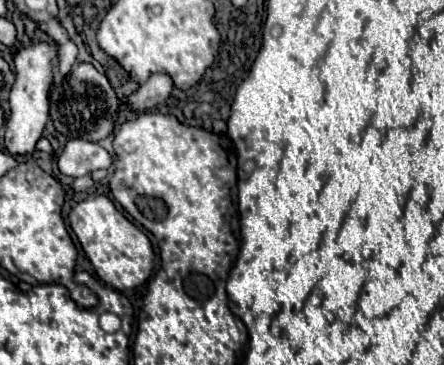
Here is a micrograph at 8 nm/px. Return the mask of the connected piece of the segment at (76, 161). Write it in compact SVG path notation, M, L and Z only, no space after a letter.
M68 139L58 157L60 173L70 177L82 177L92 173L94 169L106 169L110 167L110 163L112 159L106 149L102 149L98 143L82 139Z

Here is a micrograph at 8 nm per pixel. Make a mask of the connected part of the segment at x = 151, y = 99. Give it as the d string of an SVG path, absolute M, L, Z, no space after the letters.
M154 73L154 75L150 75L150 79L144 85L138 87L136 93L132 93L128 103L134 111L144 111L144 109L150 109L150 107L162 103L164 99L168 99L172 89L174 89L174 81L170 79L170 75Z

